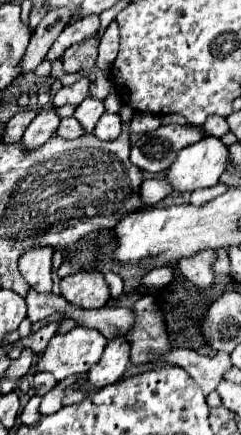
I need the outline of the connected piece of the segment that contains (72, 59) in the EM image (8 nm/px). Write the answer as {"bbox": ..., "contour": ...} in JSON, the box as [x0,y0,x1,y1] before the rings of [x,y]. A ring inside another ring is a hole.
{"bbox":[61,31,101,73],"contour":[[[97,31],[95,35],[87,37],[87,39],[81,41],[81,43],[71,45],[71,47],[65,51],[63,59],[61,59],[61,61],[63,61],[63,69],[65,69],[67,73],[77,73],[77,71],[81,71],[81,69],[83,69],[83,63],[97,55],[99,37],[101,37],[101,31]]]}

